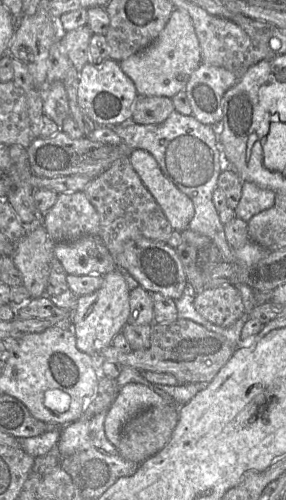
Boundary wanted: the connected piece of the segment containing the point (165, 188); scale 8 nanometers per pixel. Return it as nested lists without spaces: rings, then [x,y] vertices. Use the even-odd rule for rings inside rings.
[[[134,149],[129,159],[172,228],[179,232],[188,229],[195,212],[193,201],[163,174],[157,160],[148,151]]]

